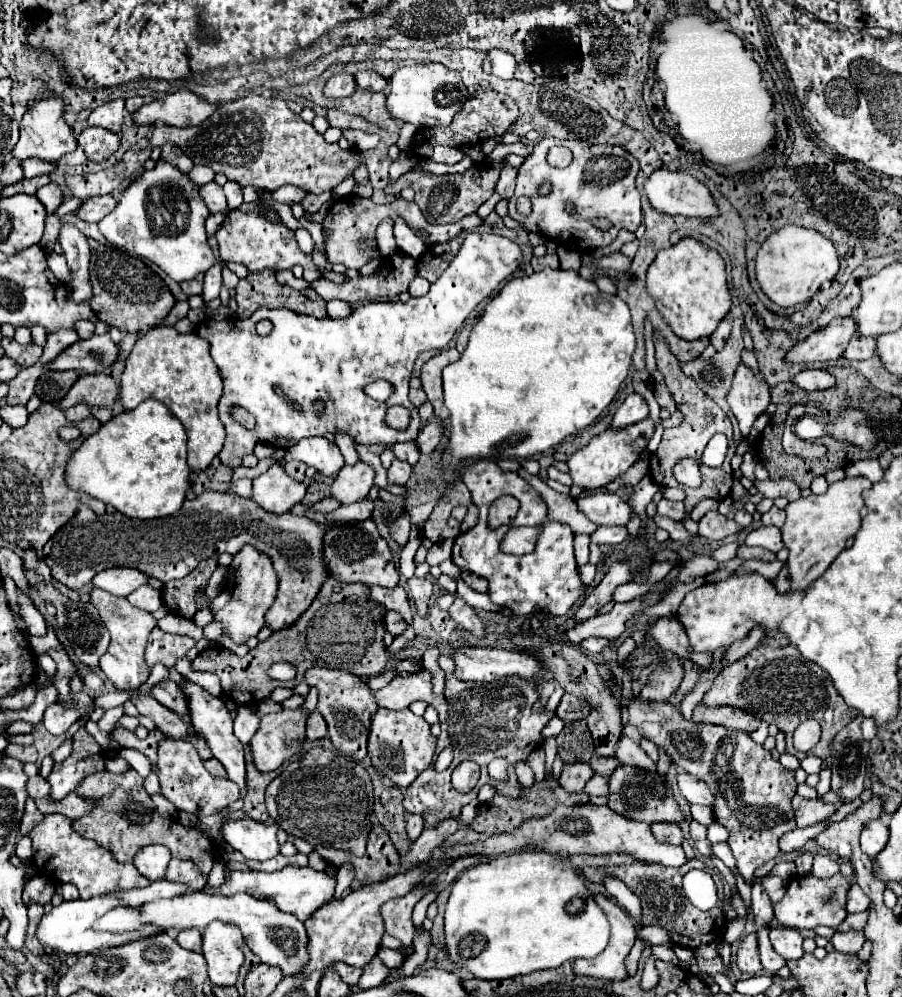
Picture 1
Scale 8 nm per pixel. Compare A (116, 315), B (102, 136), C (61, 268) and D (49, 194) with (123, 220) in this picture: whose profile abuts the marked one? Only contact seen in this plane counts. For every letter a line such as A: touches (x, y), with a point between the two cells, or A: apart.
A: touches (125, 251)
B: apart
C: apart
D: apart

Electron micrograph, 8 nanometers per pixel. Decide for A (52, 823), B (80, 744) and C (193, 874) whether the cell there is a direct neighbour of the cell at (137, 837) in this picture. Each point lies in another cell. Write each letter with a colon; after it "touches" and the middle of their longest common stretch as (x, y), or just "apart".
A: touches (99, 844)
B: touches (86, 776)
C: touches (191, 861)

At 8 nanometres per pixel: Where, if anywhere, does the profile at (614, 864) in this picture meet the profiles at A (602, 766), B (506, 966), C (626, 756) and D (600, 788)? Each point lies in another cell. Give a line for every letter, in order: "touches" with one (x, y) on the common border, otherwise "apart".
A: apart
B: touches (575, 868)
C: apart
D: apart

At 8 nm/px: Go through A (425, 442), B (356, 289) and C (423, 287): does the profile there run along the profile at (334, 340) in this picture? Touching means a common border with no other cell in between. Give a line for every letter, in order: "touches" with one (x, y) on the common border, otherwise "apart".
A: touches (418, 432)
B: touches (362, 302)
C: touches (424, 294)

